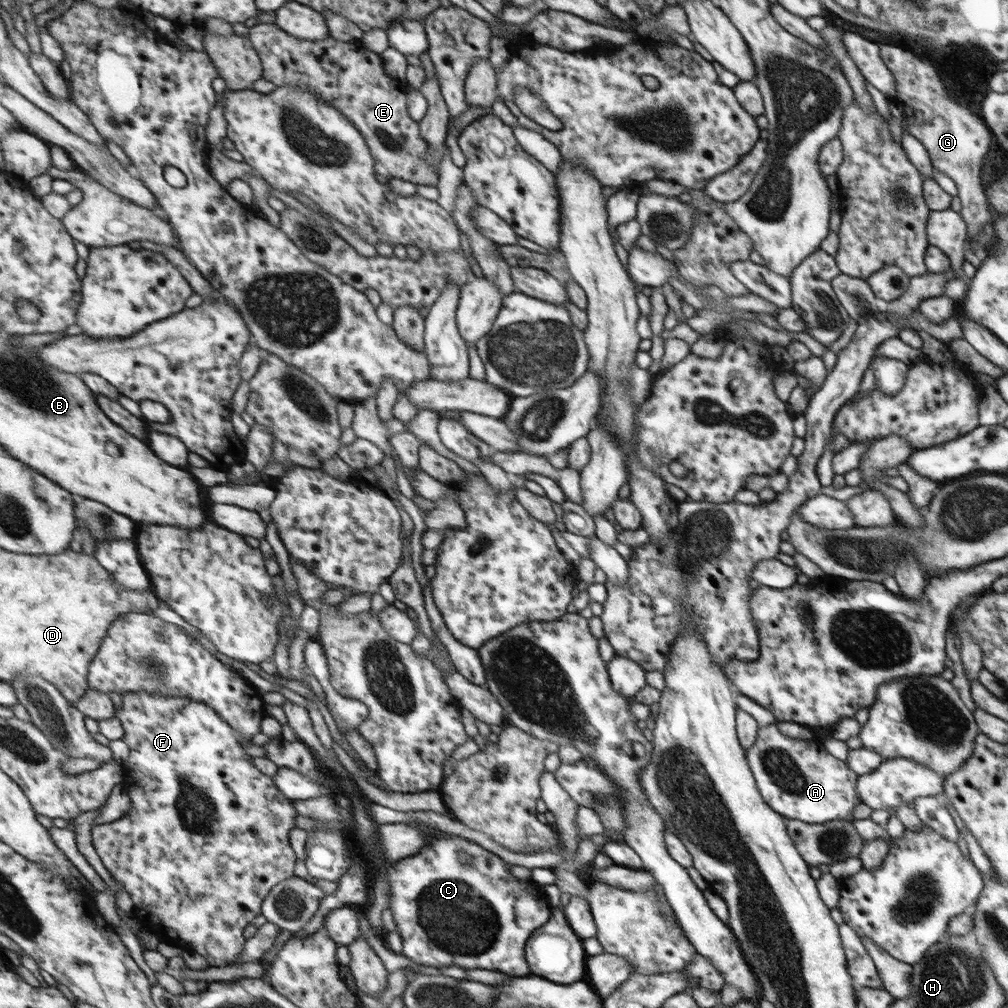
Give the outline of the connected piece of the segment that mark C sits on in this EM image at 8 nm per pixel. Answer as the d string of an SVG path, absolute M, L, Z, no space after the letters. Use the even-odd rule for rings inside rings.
M433 829L426 836L425 846L419 853L389 864L386 877L390 886L390 910L404 945L401 954L411 961L435 968L457 966L465 969L469 964L475 964L475 968L501 970L501 973L513 977L532 974L525 958L525 946L537 928L552 921L552 907L540 886L537 884L534 889L530 889L530 881L518 879L513 874L512 864L501 858L501 855L461 836ZM459 852L470 854L473 864L465 866L459 858Z

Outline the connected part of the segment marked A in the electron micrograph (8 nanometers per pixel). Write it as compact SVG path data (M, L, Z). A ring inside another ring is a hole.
M775 723L757 729L755 742L748 748L748 763L755 776L756 786L763 799L777 814L784 815L785 820L793 819L809 824L841 820L852 822L851 809L857 804L857 776L842 760L833 758L824 748L812 741L803 742L779 733Z

